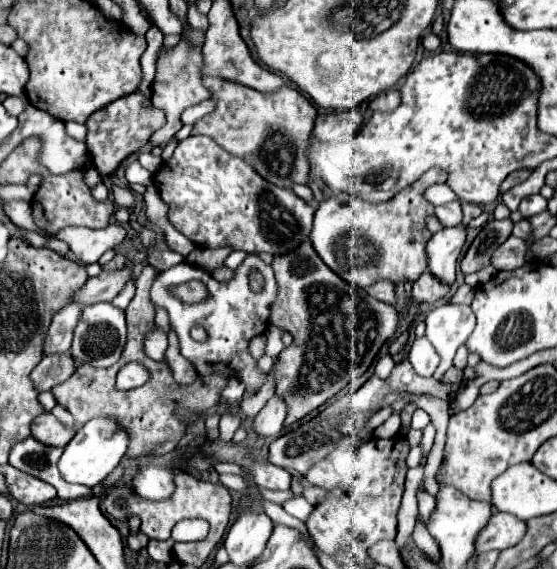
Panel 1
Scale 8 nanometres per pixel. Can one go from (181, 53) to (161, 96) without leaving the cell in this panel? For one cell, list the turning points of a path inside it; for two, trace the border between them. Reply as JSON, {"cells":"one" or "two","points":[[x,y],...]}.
{"cells":"one","points":[[169,76]]}

